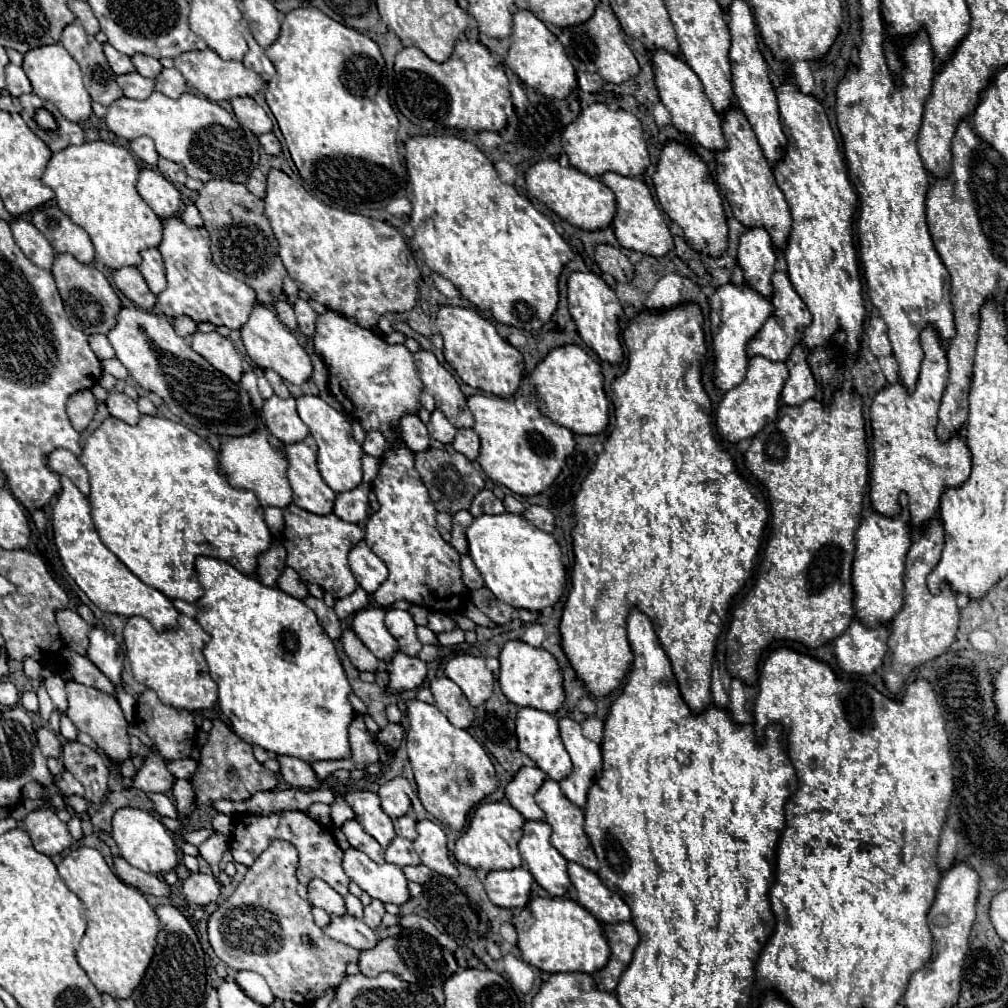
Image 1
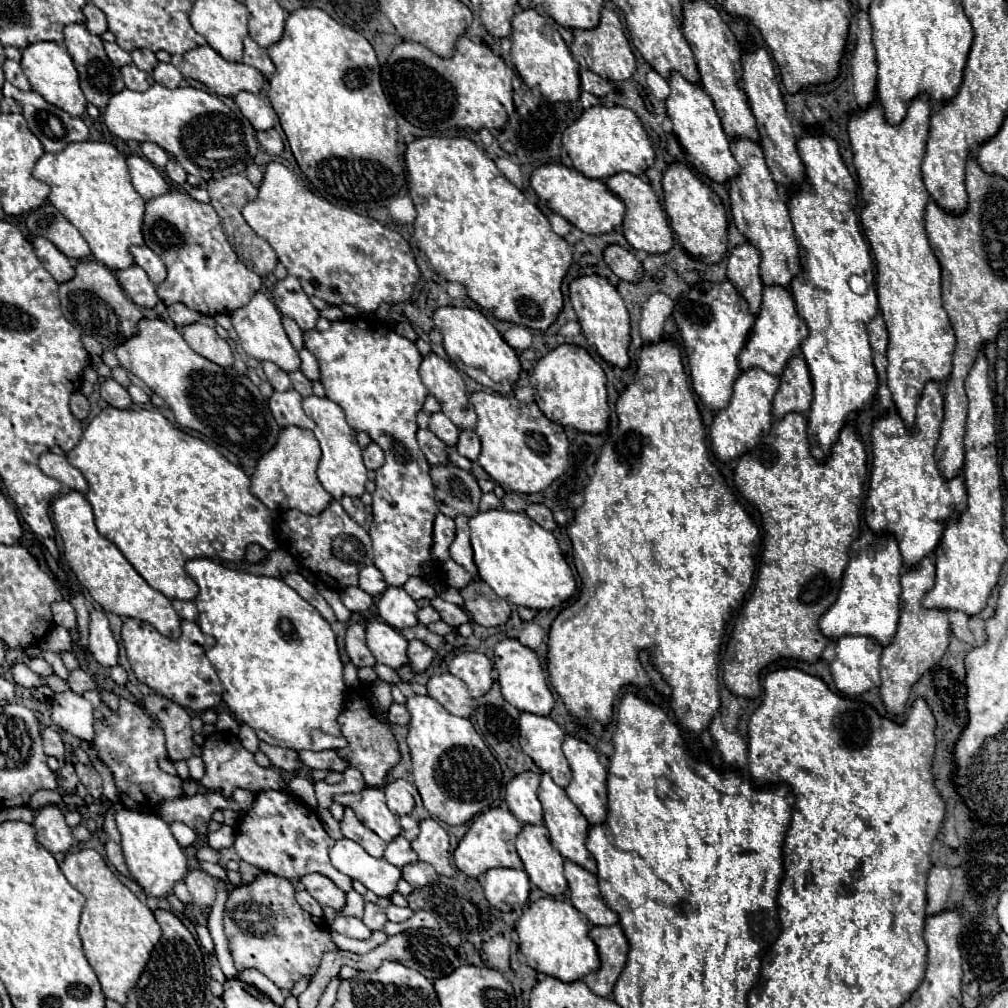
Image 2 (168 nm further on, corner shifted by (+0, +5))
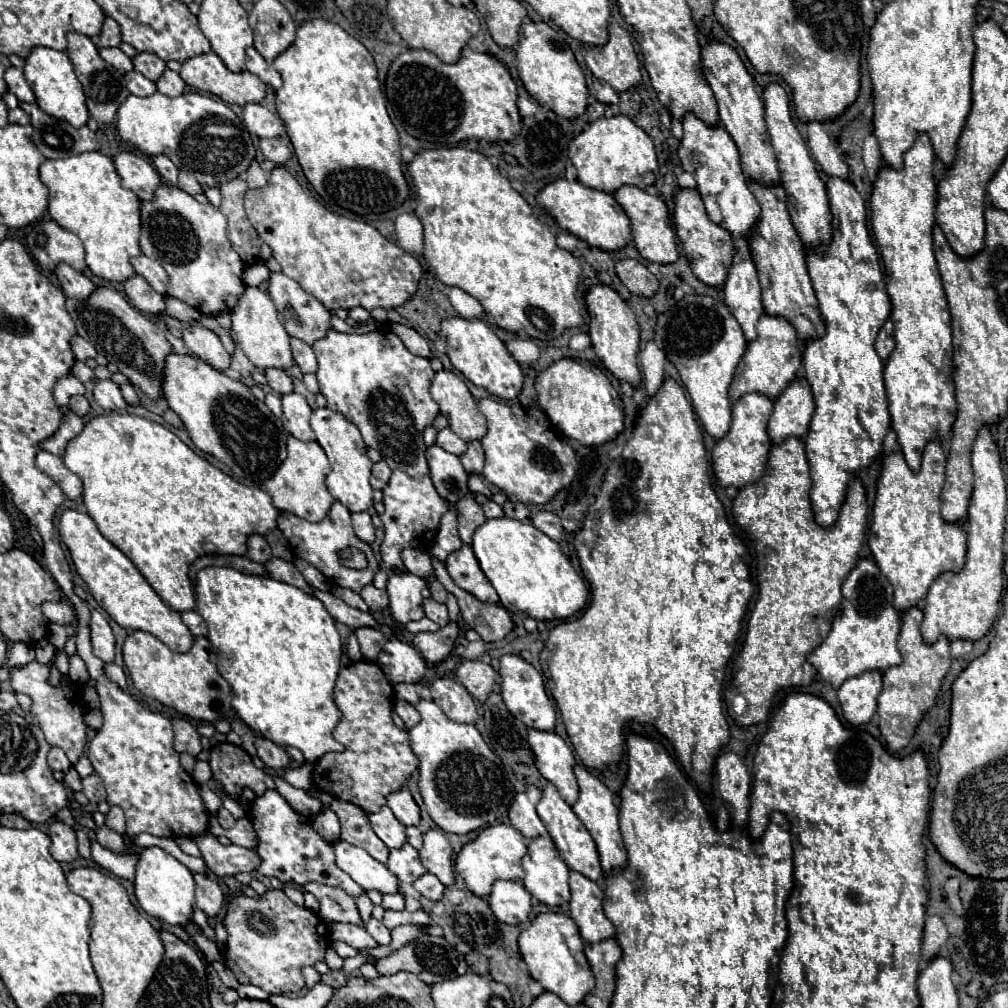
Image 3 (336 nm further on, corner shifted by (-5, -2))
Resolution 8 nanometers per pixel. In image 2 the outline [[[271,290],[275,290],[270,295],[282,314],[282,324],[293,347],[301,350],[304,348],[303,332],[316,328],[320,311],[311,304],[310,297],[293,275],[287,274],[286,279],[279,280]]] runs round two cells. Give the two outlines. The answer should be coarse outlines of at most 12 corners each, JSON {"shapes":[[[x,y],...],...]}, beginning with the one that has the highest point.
{"shapes":[[[287,274],[270,295],[302,331],[316,328],[320,311],[296,277]],[[288,315],[282,324],[295,350],[304,348],[304,331]]]}

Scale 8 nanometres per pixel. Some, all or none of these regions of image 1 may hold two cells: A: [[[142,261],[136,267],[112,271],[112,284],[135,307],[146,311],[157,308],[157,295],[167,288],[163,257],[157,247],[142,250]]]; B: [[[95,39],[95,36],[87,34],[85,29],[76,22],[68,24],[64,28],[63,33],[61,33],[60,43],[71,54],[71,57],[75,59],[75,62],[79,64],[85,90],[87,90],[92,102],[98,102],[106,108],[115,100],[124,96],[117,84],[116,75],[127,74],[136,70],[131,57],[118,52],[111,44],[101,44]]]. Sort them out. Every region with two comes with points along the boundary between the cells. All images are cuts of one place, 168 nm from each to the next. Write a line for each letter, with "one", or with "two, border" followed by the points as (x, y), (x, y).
A: two, border (137, 267), (146, 285), (156, 295)
B: two, border (102, 44), (106, 62), (115, 75)

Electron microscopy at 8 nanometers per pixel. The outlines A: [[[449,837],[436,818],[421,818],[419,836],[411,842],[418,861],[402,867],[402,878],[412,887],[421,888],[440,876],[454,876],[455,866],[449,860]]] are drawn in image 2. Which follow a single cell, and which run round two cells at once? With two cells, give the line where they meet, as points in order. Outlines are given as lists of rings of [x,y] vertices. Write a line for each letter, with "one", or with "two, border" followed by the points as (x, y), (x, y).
A: two, border (418, 860), (428, 862), (439, 876)

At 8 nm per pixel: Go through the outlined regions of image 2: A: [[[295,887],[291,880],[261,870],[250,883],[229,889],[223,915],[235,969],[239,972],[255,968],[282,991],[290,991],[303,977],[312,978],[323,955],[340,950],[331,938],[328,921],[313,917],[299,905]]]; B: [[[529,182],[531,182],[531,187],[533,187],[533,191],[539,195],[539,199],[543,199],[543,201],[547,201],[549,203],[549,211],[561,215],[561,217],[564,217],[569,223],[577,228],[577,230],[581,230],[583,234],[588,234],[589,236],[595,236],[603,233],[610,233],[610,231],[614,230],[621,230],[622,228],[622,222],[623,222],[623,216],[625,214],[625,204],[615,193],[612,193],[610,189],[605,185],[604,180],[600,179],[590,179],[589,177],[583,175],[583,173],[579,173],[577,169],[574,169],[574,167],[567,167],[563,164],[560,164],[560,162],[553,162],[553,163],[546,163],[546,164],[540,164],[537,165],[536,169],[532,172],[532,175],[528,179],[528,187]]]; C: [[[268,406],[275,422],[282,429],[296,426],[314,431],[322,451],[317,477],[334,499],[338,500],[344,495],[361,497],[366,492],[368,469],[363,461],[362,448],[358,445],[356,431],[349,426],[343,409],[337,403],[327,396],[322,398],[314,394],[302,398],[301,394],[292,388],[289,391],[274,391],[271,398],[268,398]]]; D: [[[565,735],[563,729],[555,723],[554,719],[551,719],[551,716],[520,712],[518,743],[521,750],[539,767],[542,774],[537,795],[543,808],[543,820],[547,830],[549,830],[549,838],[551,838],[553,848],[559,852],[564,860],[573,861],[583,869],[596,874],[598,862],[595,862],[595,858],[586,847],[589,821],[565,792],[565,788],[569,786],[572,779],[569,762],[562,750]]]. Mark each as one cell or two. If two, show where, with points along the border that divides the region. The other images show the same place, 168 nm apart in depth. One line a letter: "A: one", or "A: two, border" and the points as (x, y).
A: one
B: one
C: two, border (302, 398), (301, 408), (315, 426), (311, 429)
D: two, border (541, 773), (543, 771), (546, 772), (564, 788)

